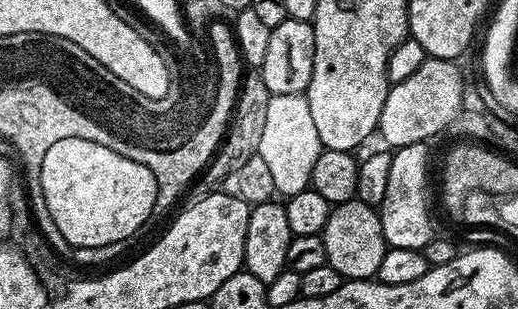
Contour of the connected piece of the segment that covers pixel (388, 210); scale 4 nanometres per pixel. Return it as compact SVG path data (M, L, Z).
M425 141L408 143L394 149L392 168L388 174L388 188L378 209L380 227L389 248L420 249L436 236L434 221L430 218L430 205L426 202L426 180L430 177L430 148Z

